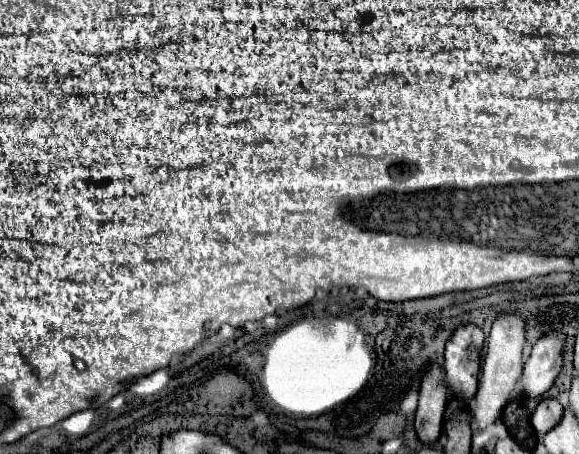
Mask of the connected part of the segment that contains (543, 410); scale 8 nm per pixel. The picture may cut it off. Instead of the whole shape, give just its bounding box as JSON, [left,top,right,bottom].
[531,399,563,435]

